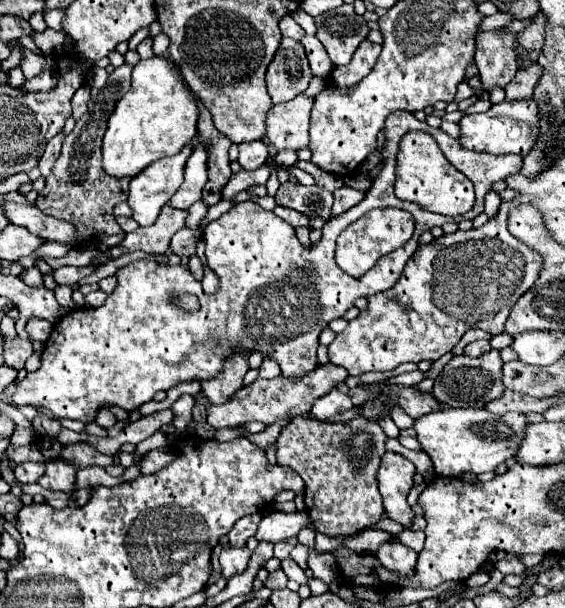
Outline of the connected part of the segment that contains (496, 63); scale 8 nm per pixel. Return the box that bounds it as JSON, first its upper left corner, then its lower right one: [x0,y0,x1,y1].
[475,30,517,92]

